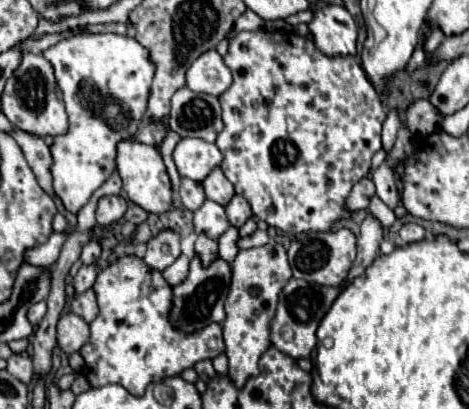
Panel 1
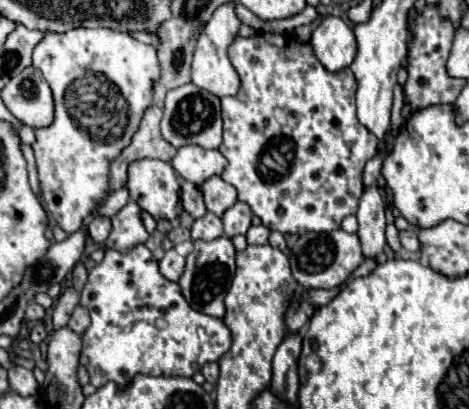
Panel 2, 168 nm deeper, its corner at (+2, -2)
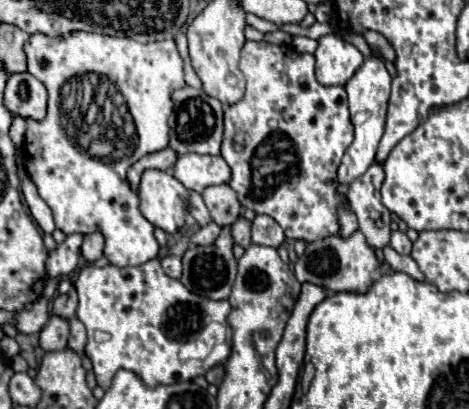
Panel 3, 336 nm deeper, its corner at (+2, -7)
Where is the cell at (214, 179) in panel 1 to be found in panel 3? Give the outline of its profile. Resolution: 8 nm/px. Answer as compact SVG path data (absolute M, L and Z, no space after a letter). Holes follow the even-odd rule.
M226 183L206 187L202 197L204 197L204 203L206 203L210 215L212 215L212 221L218 223L220 227L232 225L242 215L242 205L238 201L238 195Z

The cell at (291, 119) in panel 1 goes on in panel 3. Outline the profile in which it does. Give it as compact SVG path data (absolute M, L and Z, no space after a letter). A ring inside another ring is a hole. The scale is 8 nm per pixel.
M246 41L240 71L246 77L246 93L224 111L222 157L232 169L228 185L238 193L238 201L244 209L270 215L284 229L288 239L316 241L326 235L336 235L340 231L338 209L346 205L346 197L338 193L338 167L354 139L346 89L342 85L320 85L314 77L314 55L298 53L292 45Z

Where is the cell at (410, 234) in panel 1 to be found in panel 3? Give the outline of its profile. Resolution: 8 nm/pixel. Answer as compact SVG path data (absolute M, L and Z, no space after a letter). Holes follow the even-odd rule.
M394 231L394 233L392 233L390 245L392 245L398 253L404 253L404 255L410 255L410 251L412 251L412 241L410 241L410 239L406 237L406 233L402 233L402 231Z

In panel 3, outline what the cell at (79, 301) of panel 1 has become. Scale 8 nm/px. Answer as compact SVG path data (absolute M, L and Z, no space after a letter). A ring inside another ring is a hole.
M76 317L70 319L68 347L74 349L78 355L82 355L82 353L84 353L84 347L86 347L86 327L84 327L84 323L80 323L80 319L76 319Z

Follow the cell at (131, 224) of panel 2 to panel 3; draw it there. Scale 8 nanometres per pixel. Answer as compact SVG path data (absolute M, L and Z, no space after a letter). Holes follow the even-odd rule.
M74 31L68 37L46 37L42 33L30 35L26 43L28 57L28 73L38 77L48 89L48 115L44 121L36 123L32 119L26 121L26 171L38 187L38 195L46 201L46 205L54 213L56 227L64 233L92 233L100 231L106 239L104 257L116 267L140 265L158 255L158 241L154 239L154 225L142 217L138 209L138 195L130 191L126 181L126 171L132 163L136 163L142 155L160 151L168 147L168 117L172 113L172 91L184 87L184 63L176 49L174 39L156 41L152 45L136 43L134 39L108 37L98 33ZM92 75L98 91L106 91L104 97L110 101L114 97L114 111L122 115L122 141L110 143L106 139L106 131L100 133L100 125L94 121L86 121L84 111L84 77Z

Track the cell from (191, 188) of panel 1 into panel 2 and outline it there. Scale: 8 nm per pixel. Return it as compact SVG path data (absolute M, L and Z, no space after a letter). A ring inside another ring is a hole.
M182 180L182 206L192 218L202 218L206 214L206 206L204 206L200 188L186 180Z

